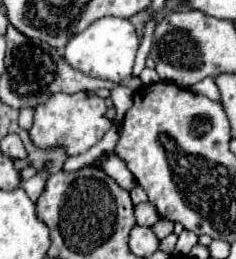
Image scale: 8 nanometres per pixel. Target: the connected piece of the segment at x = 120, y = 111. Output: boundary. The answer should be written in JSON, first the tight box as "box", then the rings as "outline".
{"box":[111,85,133,127],"outline":[[[125,85],[115,87],[115,89],[111,91],[111,99],[113,99],[113,105],[115,105],[116,109],[115,127],[121,127],[125,113],[127,113],[129,107],[133,105],[133,91],[127,89]]]}

